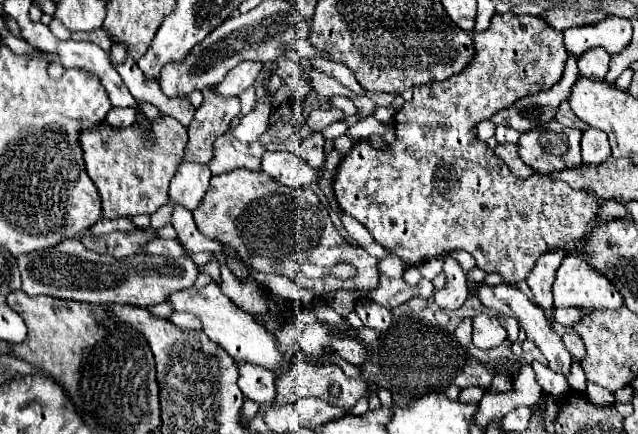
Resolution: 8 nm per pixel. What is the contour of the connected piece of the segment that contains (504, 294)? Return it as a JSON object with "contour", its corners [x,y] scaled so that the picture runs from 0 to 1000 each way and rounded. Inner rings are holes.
{"contour":[[[790,650],[781,654],[781,659],[762,659],[762,654],[752,654],[746,682],[752,687],[752,696],[755,696],[762,710],[771,710],[771,714],[790,724],[790,728],[809,733],[809,737],[815,742],[815,751],[824,760],[828,783],[834,783],[834,788],[840,793],[840,802],[853,816],[853,825],[859,829],[859,843],[862,843],[868,857],[884,862],[884,866],[893,862],[893,843],[897,843],[897,834],[900,834],[897,816],[893,816],[890,802],[881,793],[878,774],[865,760],[865,747],[859,742],[859,733],[853,728],[853,719],[850,719],[837,696],[831,696],[828,682],[824,682],[818,668],[806,664],[803,654],[790,654]]]}

